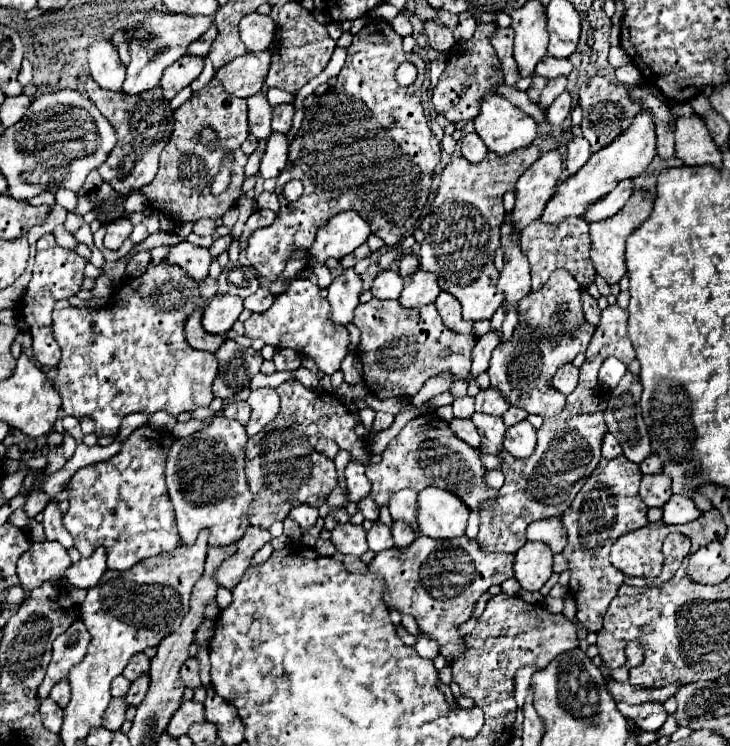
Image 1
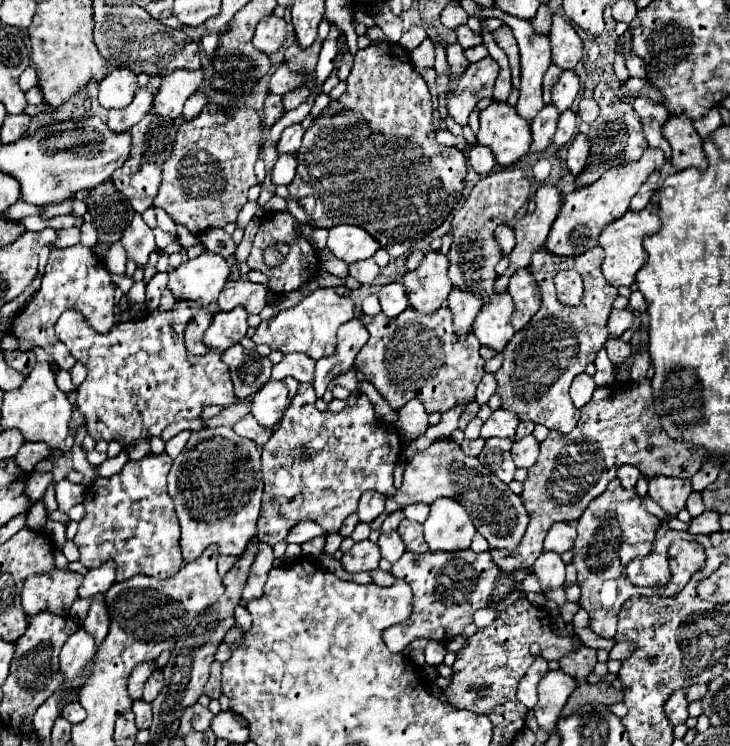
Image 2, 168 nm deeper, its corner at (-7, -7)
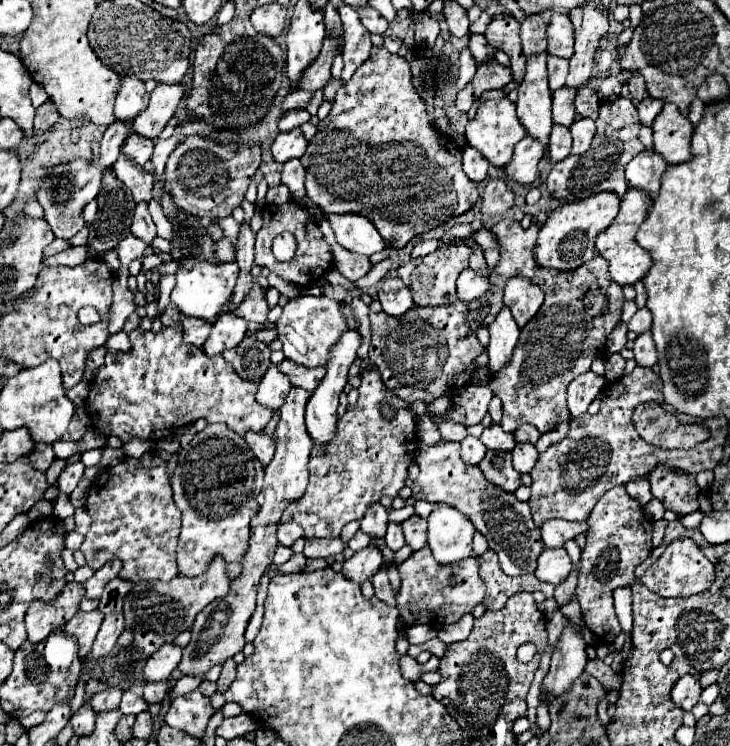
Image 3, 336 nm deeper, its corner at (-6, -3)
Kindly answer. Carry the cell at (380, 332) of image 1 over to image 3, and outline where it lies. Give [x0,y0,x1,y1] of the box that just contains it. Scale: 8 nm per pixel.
[369,301,483,403]

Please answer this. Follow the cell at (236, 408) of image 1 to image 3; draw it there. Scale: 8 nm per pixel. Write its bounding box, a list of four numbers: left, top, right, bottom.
[245,427,275,465]

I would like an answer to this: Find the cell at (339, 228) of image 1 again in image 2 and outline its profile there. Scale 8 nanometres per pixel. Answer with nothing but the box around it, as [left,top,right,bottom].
[328,225,380,263]

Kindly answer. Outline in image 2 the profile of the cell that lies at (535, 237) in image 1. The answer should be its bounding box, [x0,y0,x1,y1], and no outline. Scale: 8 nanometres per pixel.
[496,247,618,433]

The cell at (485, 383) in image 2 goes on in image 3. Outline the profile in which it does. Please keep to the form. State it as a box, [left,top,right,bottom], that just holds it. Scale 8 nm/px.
[455,385,493,427]

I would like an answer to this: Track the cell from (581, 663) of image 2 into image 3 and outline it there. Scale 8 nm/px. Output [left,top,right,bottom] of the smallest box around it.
[585,659,623,691]

